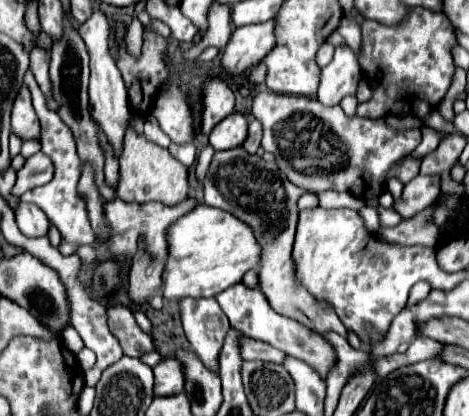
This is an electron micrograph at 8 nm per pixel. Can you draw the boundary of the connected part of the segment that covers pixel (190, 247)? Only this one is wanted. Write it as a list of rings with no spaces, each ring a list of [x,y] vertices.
[[[208,204],[194,206],[166,232],[168,260],[162,272],[162,294],[166,300],[208,298],[242,282],[242,276],[258,268],[260,246],[248,224],[226,210]]]

